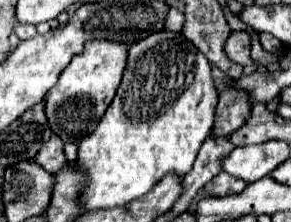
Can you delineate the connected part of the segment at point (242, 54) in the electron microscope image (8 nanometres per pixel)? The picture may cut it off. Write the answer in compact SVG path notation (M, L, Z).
M239 30L239 32L231 32L229 40L227 40L227 56L231 56L231 60L235 60L237 64L253 64L249 58L249 48L251 48L251 32L247 30Z

